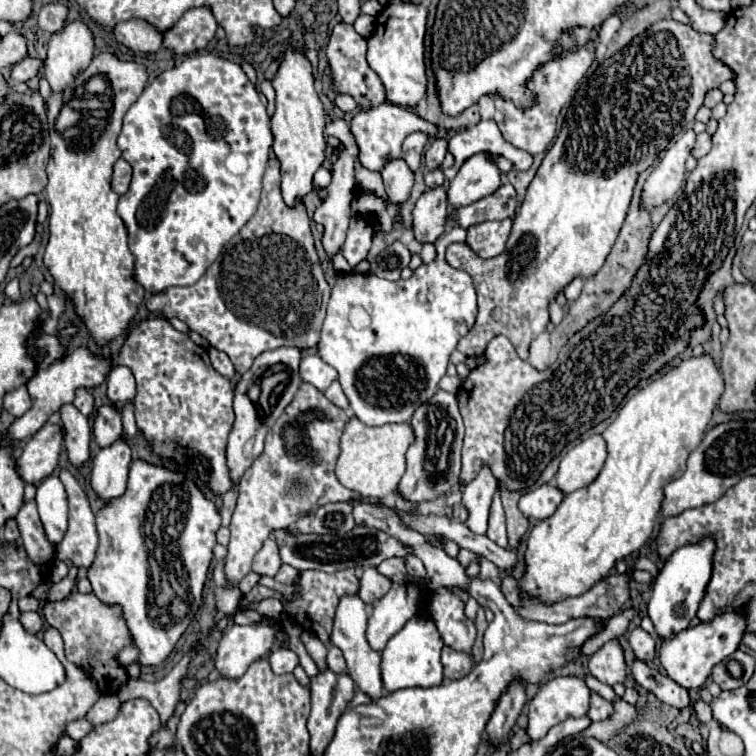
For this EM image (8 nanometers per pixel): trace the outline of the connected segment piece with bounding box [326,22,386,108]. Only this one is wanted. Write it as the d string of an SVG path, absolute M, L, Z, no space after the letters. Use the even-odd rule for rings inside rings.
M340 22L332 28L330 42L326 46L326 56L330 62L332 76L334 76L336 92L350 94L358 102L358 106L362 106L362 108L372 108L372 106L386 102L384 86L382 86L380 78L366 64L366 40L352 28L352 24Z

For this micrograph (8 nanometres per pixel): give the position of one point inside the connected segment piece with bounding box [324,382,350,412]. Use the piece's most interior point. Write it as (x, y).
(334, 393)

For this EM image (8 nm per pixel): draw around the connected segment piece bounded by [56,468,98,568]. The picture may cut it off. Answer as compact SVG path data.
M60 470L60 480L68 492L70 516L68 516L68 532L64 540L56 546L56 558L68 560L74 566L88 568L96 558L98 534L96 534L96 516L88 506L88 498L76 478L68 470Z

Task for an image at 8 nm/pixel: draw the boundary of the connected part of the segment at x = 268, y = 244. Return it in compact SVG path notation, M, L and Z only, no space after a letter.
M270 158L264 188L260 196L260 206L256 214L242 226L242 230L222 248L218 260L206 270L206 274L192 286L174 286L162 294L154 294L146 300L150 312L162 312L166 318L180 318L210 342L220 352L226 352L238 374L250 370L256 356L280 346L296 346L300 350L310 350L320 340L322 320L326 316L326 302L330 298L330 286L324 280L324 270L314 248L314 238L310 234L310 220L306 206L302 202L296 208L288 208L280 194L280 164Z

